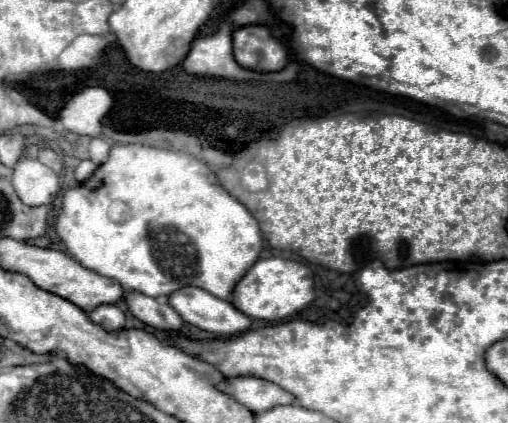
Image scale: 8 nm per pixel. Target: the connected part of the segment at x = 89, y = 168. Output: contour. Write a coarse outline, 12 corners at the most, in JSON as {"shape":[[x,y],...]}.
{"shape":[[85,159],[75,169],[75,179],[83,183],[97,165]]}

